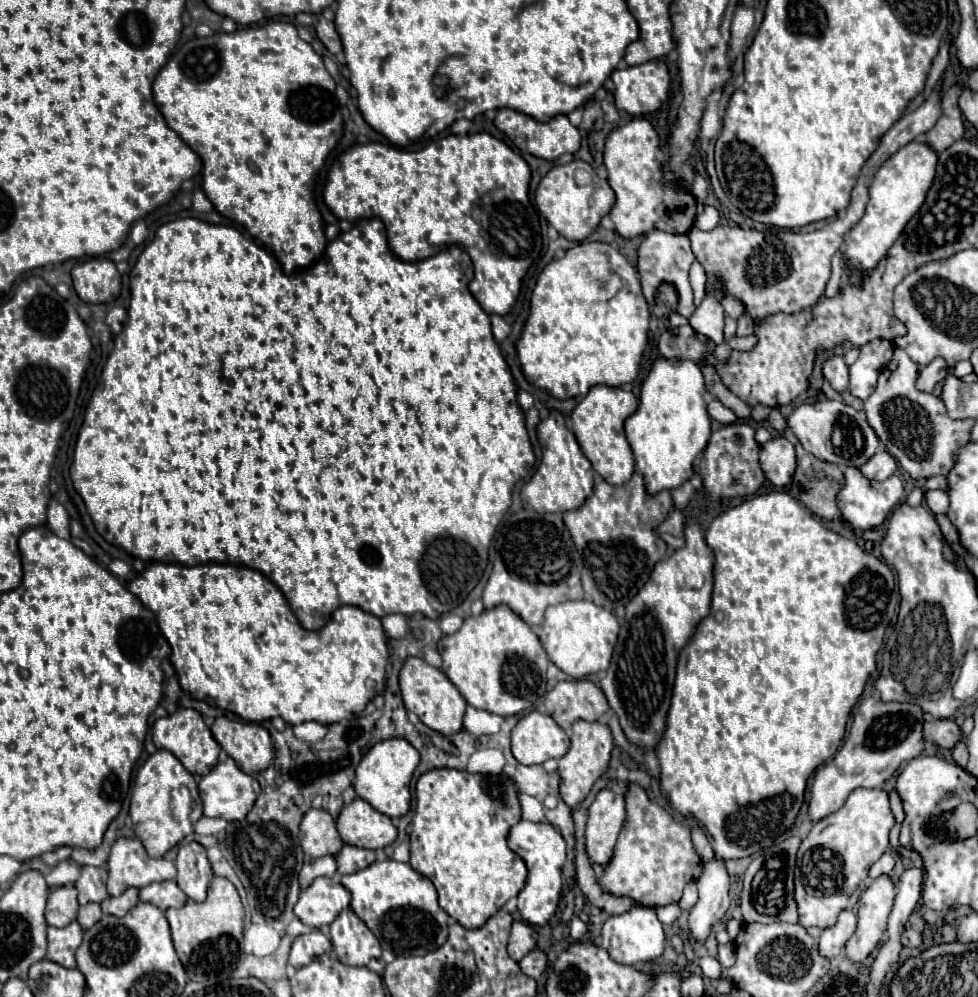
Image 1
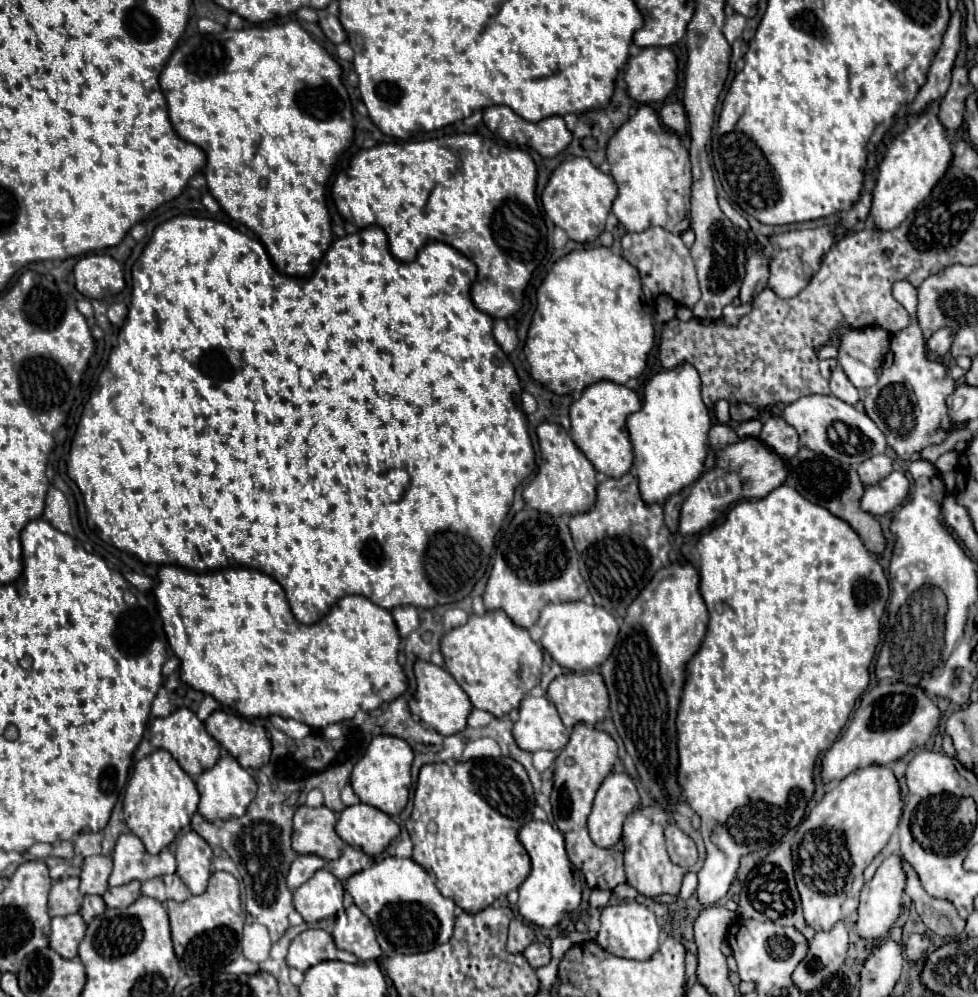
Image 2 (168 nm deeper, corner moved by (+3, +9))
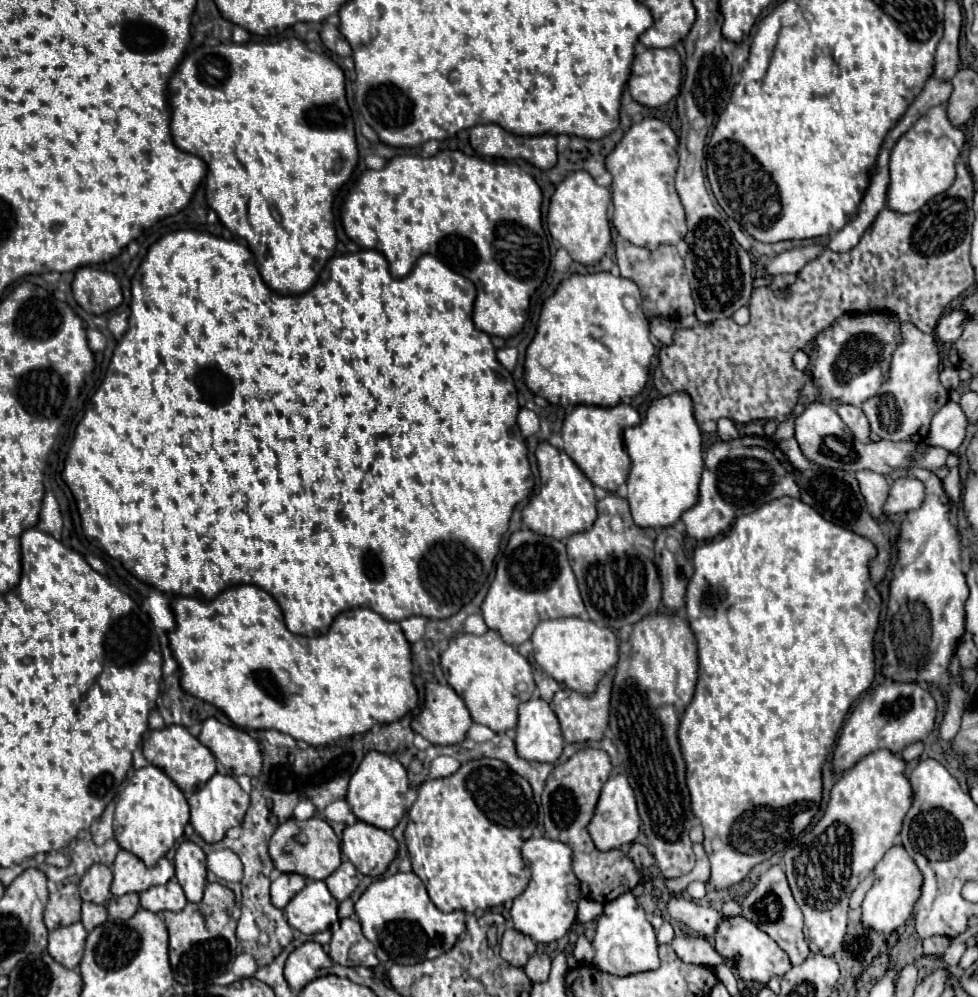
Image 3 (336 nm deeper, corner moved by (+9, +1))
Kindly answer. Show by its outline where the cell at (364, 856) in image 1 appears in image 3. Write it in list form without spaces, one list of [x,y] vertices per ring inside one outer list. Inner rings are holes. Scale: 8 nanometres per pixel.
[[[348,860],[342,862],[342,866],[324,880],[328,884],[328,890],[332,892],[332,896],[336,896],[338,902],[344,902],[346,898],[352,896],[352,892],[356,890],[358,882],[360,882],[360,874],[354,868],[354,864],[350,864]]]

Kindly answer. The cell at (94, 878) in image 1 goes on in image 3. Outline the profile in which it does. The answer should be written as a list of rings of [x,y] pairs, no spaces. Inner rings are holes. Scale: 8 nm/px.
[[[94,864],[80,880],[82,900],[106,906],[110,900],[110,884],[112,884],[112,870],[106,864]]]

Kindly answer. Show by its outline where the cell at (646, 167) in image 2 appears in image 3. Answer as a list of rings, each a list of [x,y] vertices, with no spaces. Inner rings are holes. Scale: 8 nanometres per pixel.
[[[644,118],[624,134],[616,148],[606,158],[606,168],[612,174],[612,224],[618,234],[642,248],[656,250],[660,244],[676,246],[686,236],[684,206],[674,188],[674,174],[678,164],[678,136],[674,130],[658,120]]]

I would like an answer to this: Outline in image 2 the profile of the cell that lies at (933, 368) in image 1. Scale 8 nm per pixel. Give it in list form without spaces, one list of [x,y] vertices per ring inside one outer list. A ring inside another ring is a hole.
[[[942,328],[942,330],[934,332],[932,338],[926,342],[928,352],[934,358],[942,358],[950,350],[950,344],[952,344],[952,330],[950,328]]]

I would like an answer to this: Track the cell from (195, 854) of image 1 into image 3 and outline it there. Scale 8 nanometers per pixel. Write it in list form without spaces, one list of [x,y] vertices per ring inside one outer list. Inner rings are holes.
[[[182,842],[174,856],[176,880],[184,888],[188,902],[200,902],[206,888],[206,854],[194,842]]]

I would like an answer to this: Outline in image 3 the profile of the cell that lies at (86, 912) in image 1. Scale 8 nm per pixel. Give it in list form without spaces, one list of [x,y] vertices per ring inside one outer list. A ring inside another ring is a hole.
[[[92,902],[82,904],[82,924],[88,932],[94,930],[96,926],[104,924],[106,920],[108,920],[108,912],[106,912],[104,906],[98,906],[98,904],[92,904]]]

